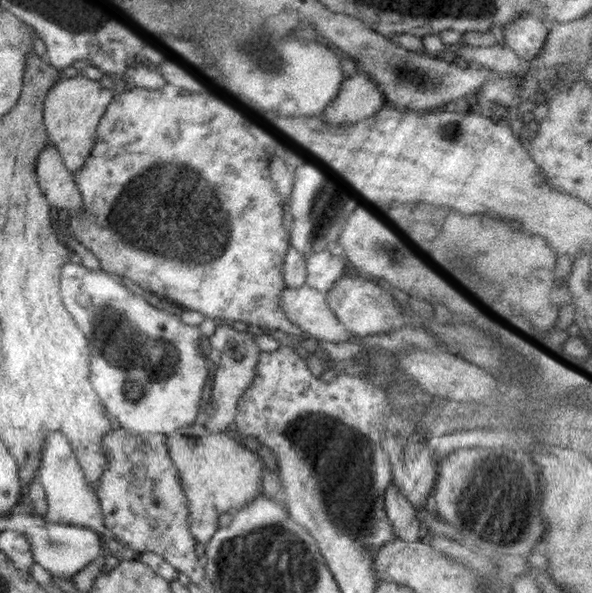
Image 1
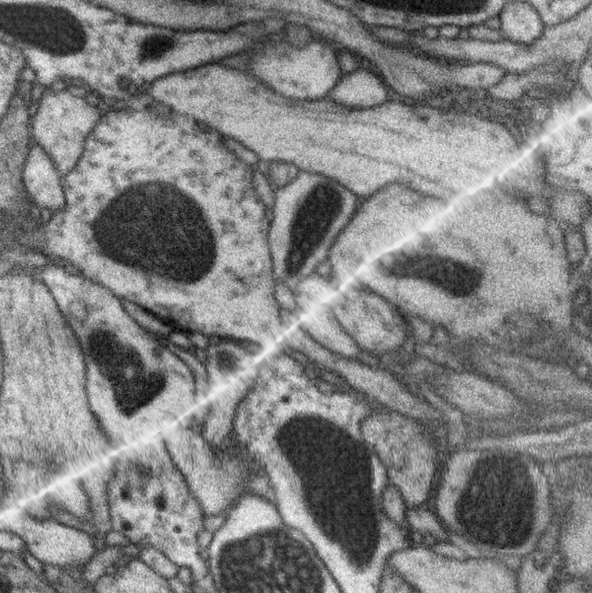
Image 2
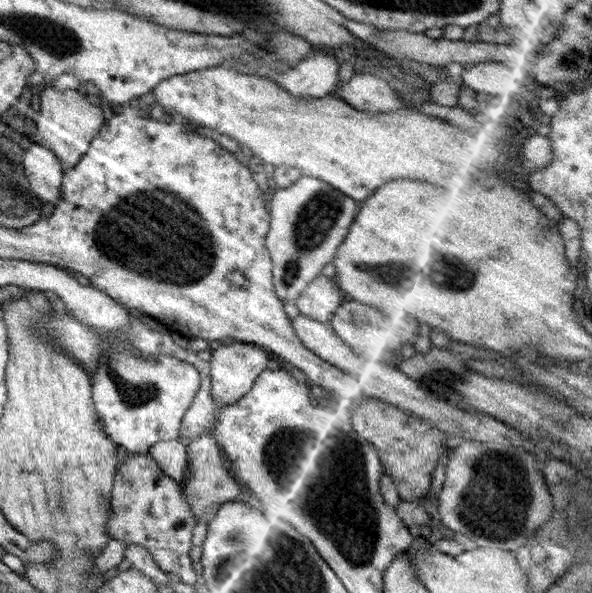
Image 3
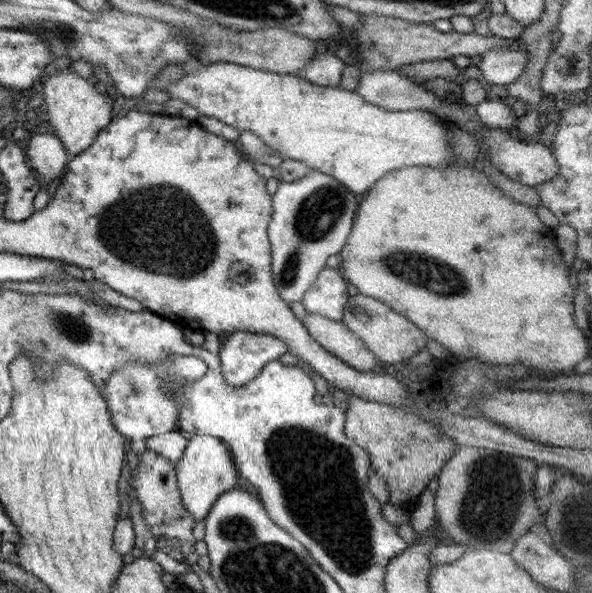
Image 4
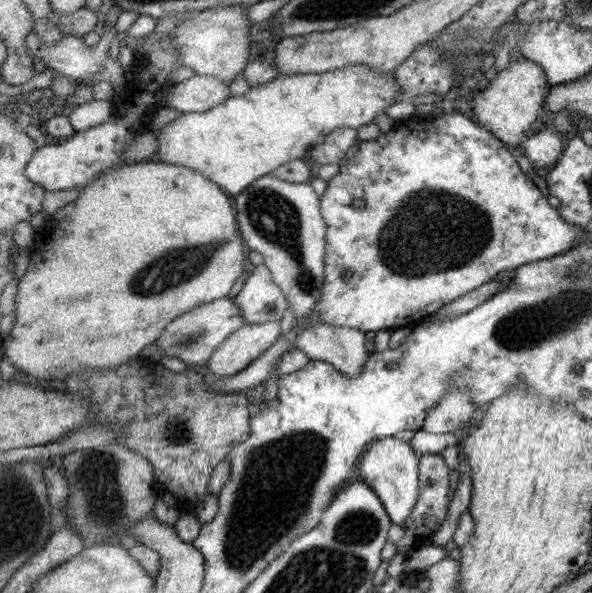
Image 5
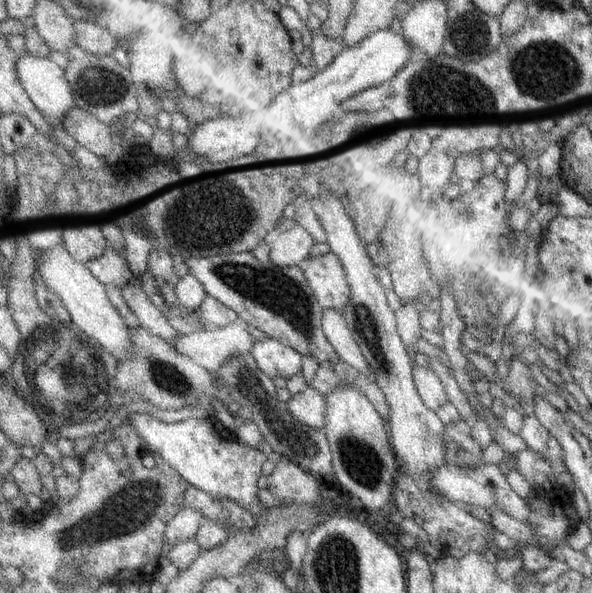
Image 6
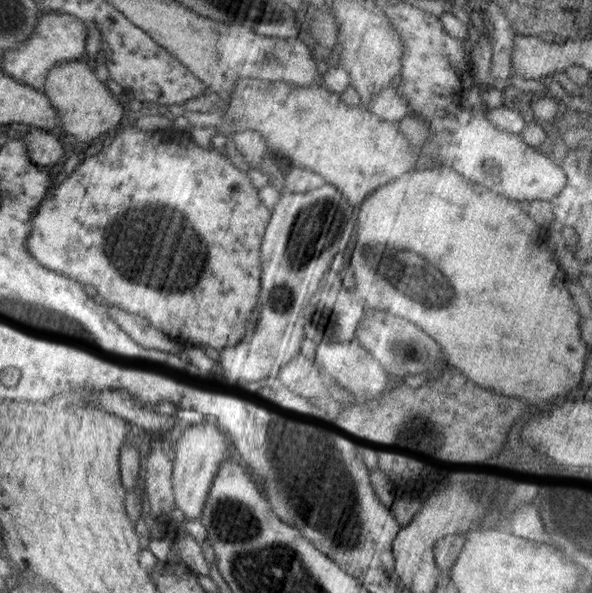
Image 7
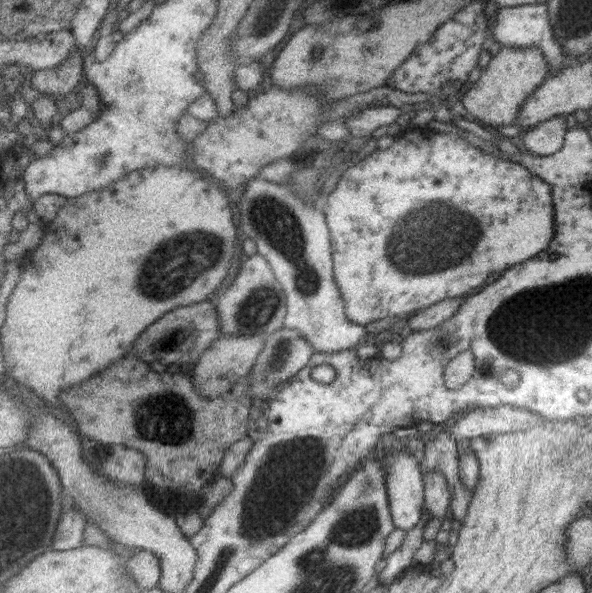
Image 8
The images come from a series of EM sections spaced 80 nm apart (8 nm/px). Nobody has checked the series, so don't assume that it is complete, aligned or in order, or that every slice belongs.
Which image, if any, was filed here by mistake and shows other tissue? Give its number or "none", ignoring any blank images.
6

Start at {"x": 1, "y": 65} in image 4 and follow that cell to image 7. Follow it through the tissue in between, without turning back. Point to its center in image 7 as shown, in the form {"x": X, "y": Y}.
{"x": 58, "y": 38}

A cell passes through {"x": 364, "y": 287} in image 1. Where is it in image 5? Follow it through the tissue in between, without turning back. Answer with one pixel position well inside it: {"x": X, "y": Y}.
{"x": 193, "y": 337}

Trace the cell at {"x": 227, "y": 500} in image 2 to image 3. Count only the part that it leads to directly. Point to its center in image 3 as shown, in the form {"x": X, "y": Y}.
{"x": 171, "y": 456}

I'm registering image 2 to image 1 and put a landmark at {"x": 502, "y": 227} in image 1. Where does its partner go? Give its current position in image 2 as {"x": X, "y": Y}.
{"x": 515, "y": 212}

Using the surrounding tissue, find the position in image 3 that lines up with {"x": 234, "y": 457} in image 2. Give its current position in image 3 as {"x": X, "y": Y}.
{"x": 224, "y": 468}

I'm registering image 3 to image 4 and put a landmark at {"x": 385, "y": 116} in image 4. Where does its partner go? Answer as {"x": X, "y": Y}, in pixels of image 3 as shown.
{"x": 381, "y": 123}

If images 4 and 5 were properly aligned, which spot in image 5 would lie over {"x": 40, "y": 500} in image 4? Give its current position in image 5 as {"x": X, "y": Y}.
{"x": 551, "y": 500}

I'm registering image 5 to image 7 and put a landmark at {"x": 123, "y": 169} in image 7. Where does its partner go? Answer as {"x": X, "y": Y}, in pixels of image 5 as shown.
{"x": 466, "y": 161}

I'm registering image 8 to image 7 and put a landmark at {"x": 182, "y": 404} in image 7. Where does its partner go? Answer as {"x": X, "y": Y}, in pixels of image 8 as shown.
{"x": 413, "y": 424}

